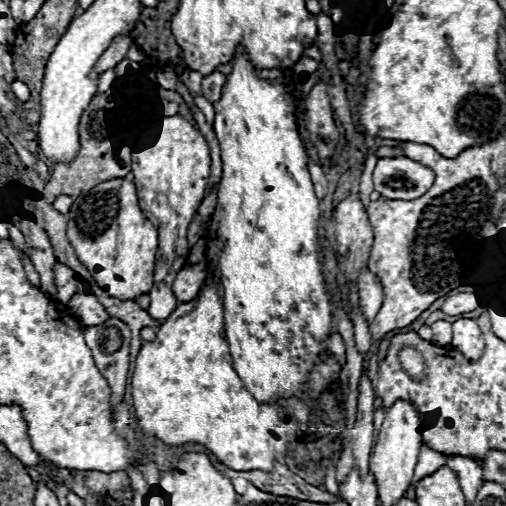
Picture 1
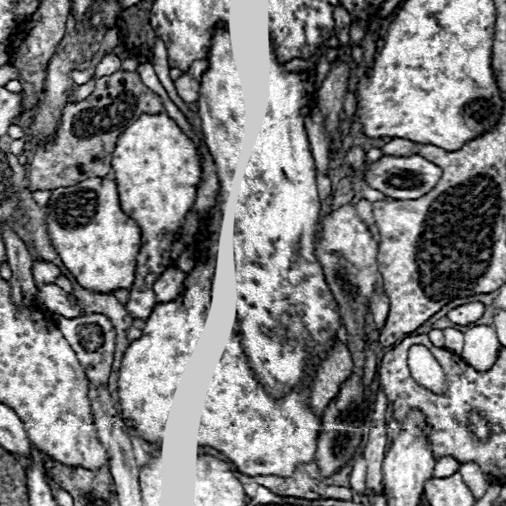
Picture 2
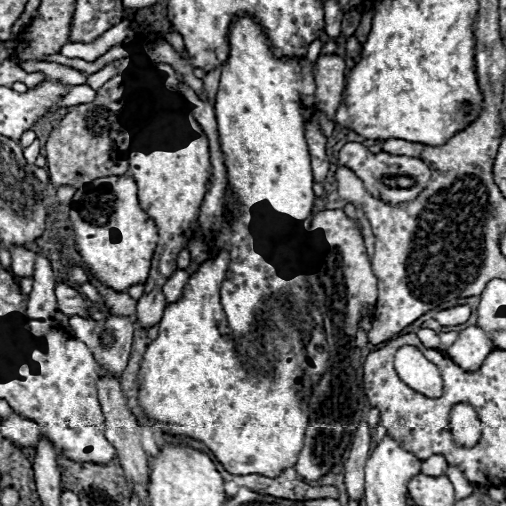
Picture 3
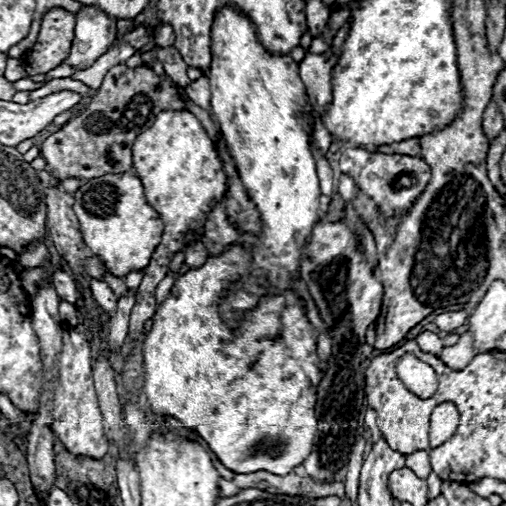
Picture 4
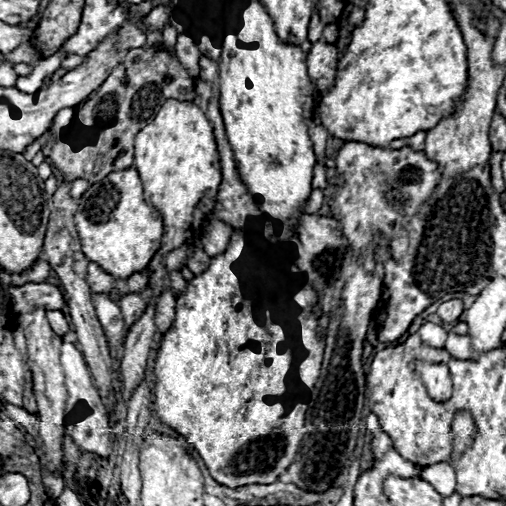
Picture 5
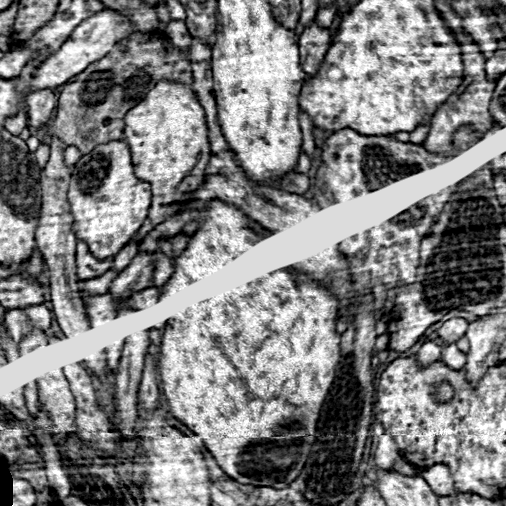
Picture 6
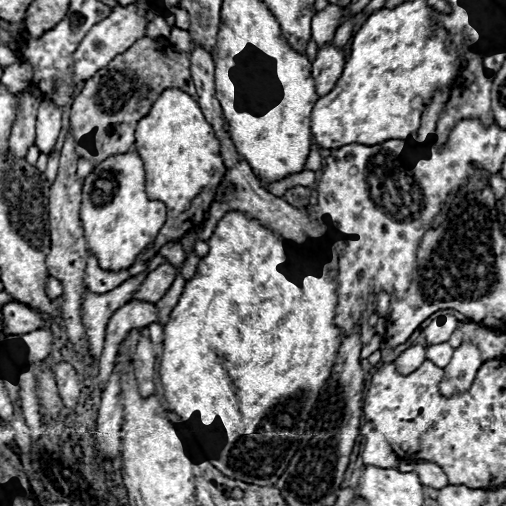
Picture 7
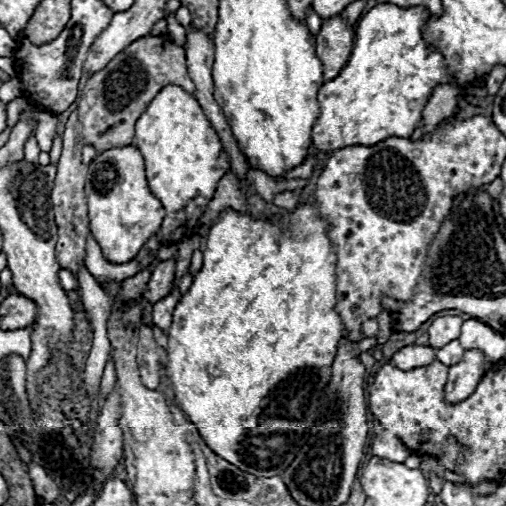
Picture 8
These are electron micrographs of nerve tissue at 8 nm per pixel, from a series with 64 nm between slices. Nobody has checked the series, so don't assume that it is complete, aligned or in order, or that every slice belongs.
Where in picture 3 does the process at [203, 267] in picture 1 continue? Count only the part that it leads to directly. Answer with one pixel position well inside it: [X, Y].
[175, 288]

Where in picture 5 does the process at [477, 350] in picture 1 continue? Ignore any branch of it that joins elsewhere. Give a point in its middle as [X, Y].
[458, 346]

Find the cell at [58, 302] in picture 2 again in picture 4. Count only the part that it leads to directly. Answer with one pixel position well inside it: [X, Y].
[68, 288]

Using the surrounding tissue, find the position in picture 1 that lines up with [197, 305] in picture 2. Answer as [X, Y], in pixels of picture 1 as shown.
[211, 305]

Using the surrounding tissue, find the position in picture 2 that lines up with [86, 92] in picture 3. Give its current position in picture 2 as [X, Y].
[77, 91]

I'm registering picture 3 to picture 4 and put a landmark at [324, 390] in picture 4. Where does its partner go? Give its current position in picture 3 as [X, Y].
[318, 387]

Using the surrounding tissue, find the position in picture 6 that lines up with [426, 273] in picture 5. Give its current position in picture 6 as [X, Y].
[432, 288]

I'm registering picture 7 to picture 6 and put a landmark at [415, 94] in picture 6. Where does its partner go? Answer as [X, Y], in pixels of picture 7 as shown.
[419, 95]

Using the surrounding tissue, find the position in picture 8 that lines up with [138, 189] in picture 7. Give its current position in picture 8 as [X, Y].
[137, 187]

